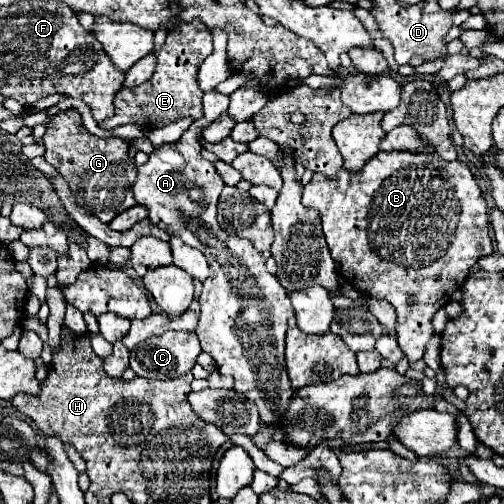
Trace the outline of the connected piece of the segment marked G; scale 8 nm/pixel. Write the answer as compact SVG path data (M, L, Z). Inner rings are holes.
M70 108L58 112L44 134L44 158L70 184L76 202L84 210L96 214L104 224L108 224L116 214L136 204L134 194L130 190L136 178L136 166L128 158L126 140L92 136L84 128L80 130L80 124L82 116L78 114L78 110Z

